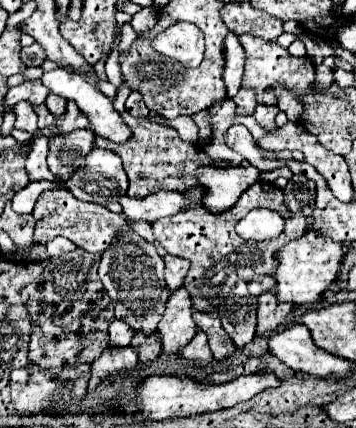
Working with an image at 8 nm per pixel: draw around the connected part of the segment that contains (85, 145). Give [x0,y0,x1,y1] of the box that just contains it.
[48,130,94,178]

